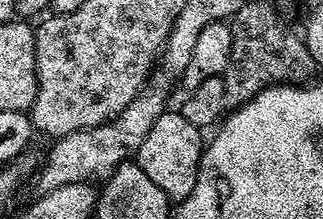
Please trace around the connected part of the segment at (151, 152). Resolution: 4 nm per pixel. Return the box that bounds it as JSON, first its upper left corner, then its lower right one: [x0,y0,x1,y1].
[135,112,205,203]

